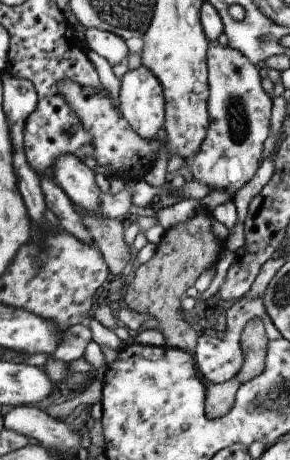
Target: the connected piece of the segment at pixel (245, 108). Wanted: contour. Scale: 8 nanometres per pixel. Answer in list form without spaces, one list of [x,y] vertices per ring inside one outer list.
[[[217,40],[209,42],[206,64],[208,65],[208,114],[211,121],[200,150],[190,161],[189,176],[210,185],[212,191],[223,189],[233,193],[234,196],[245,183],[253,179],[253,175],[261,165],[264,143],[270,132],[272,99],[263,90],[262,69],[251,63],[234,47],[229,47],[228,44],[222,45]]]

